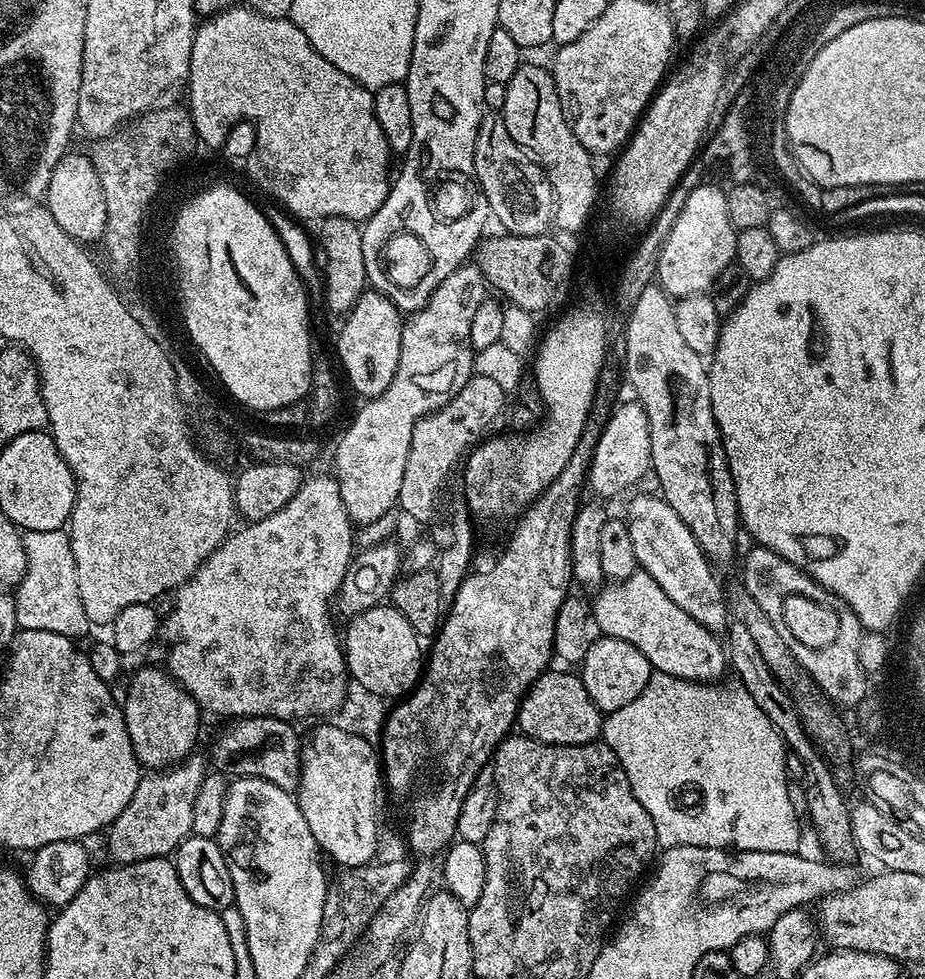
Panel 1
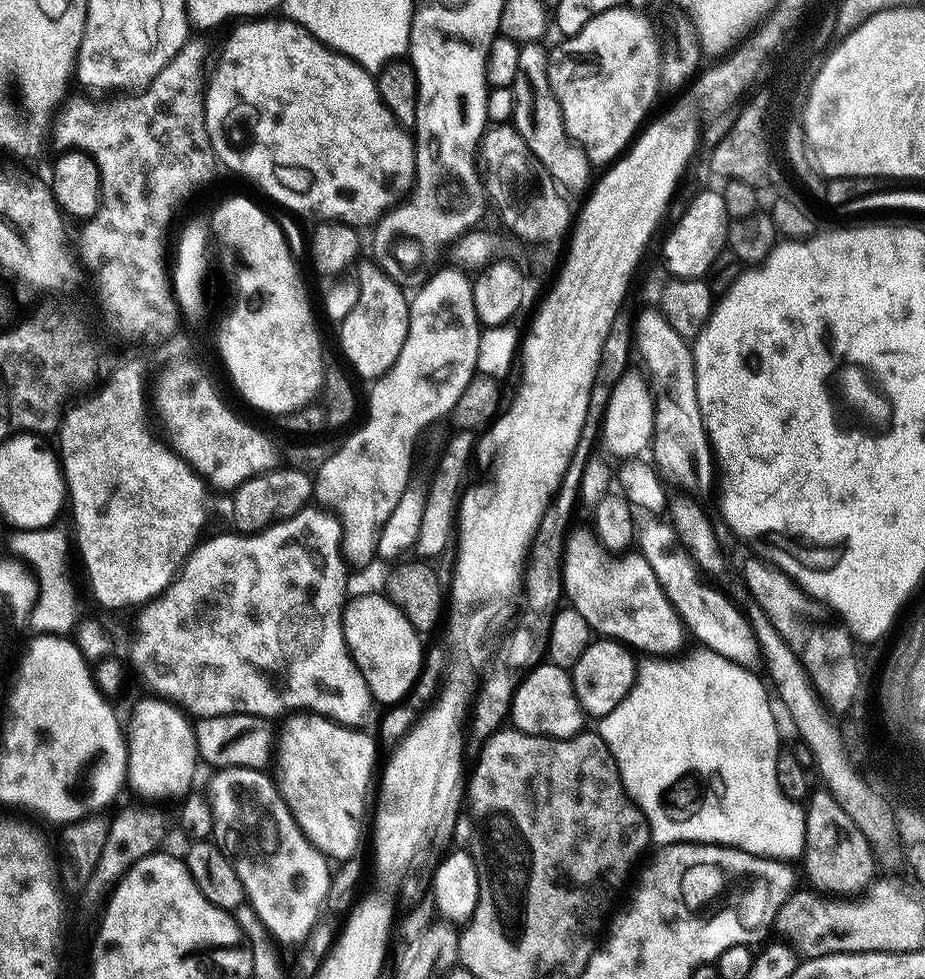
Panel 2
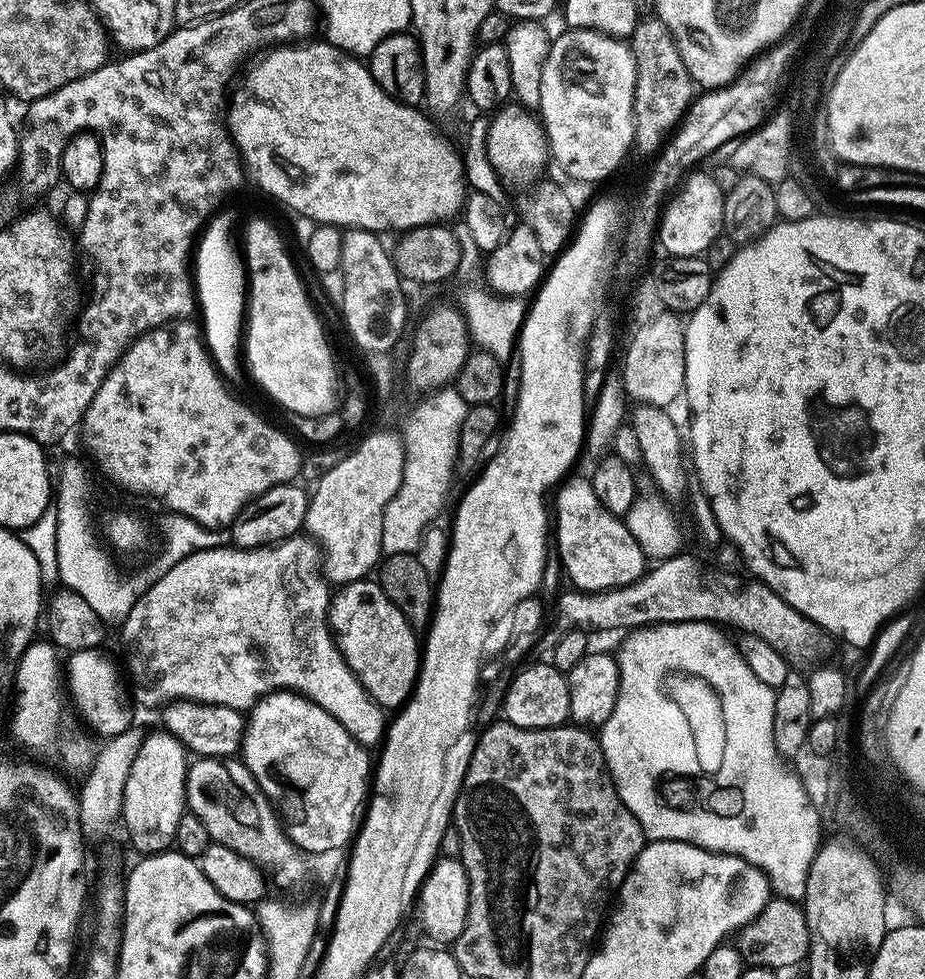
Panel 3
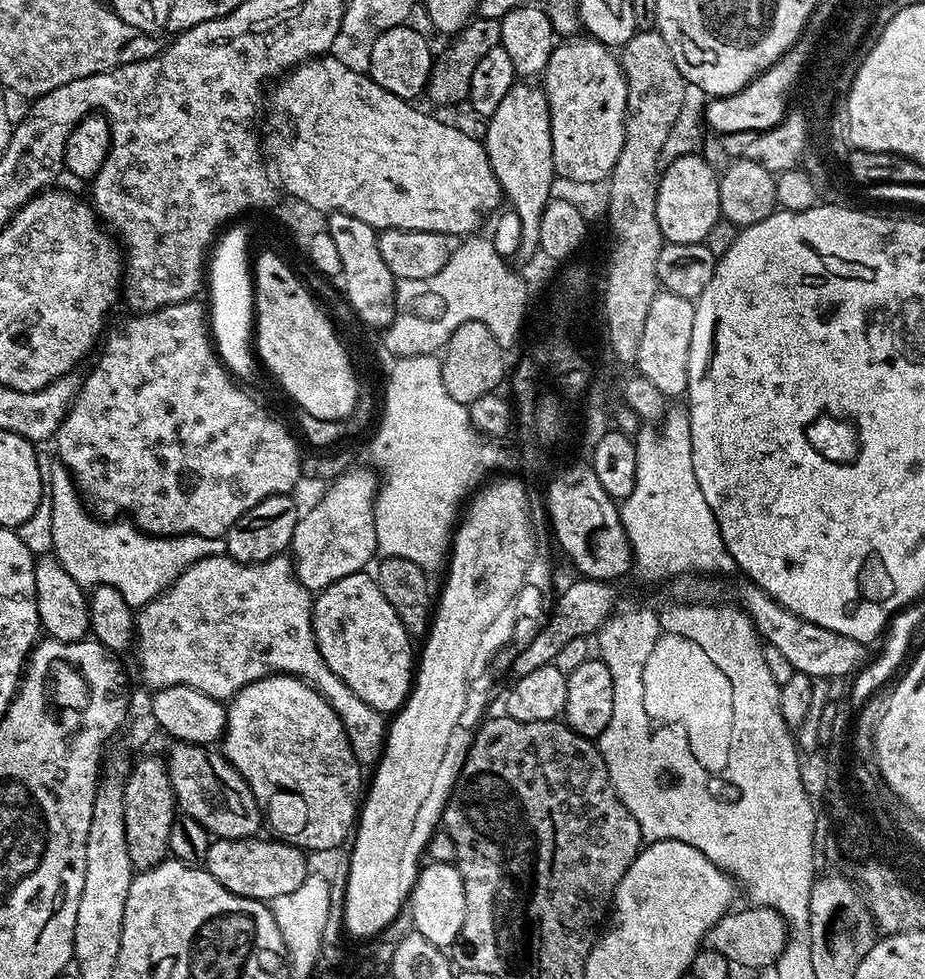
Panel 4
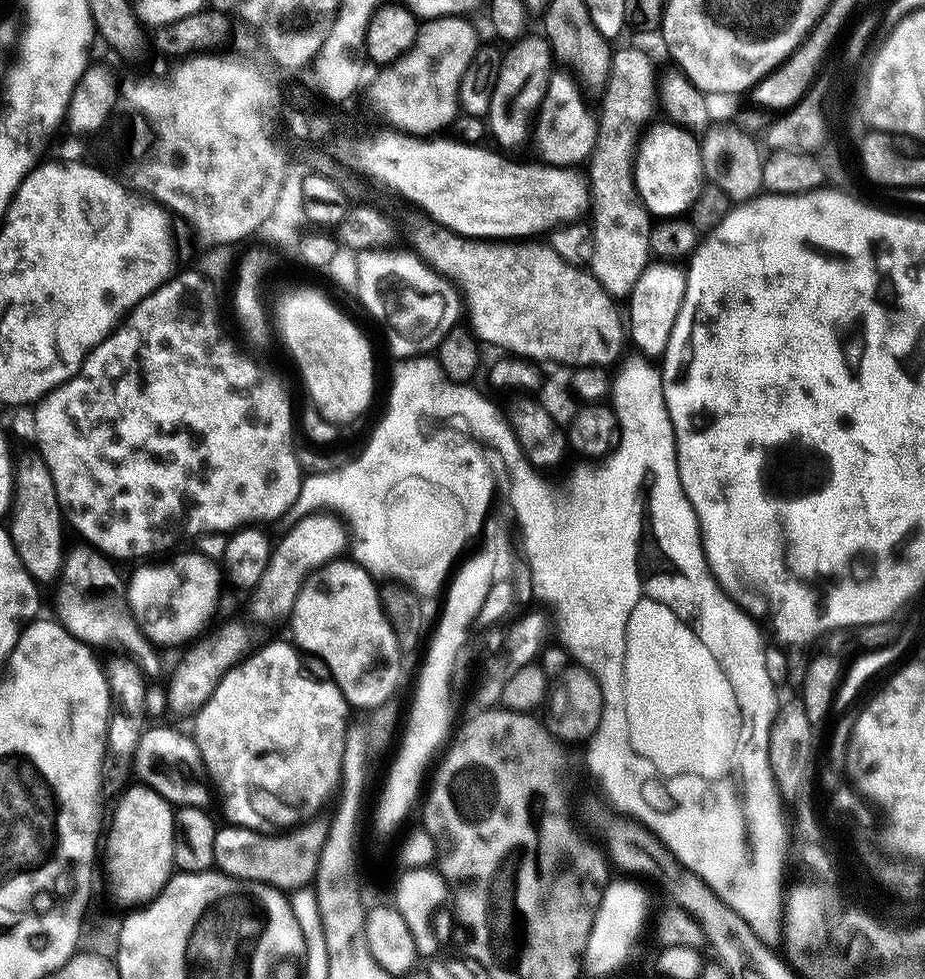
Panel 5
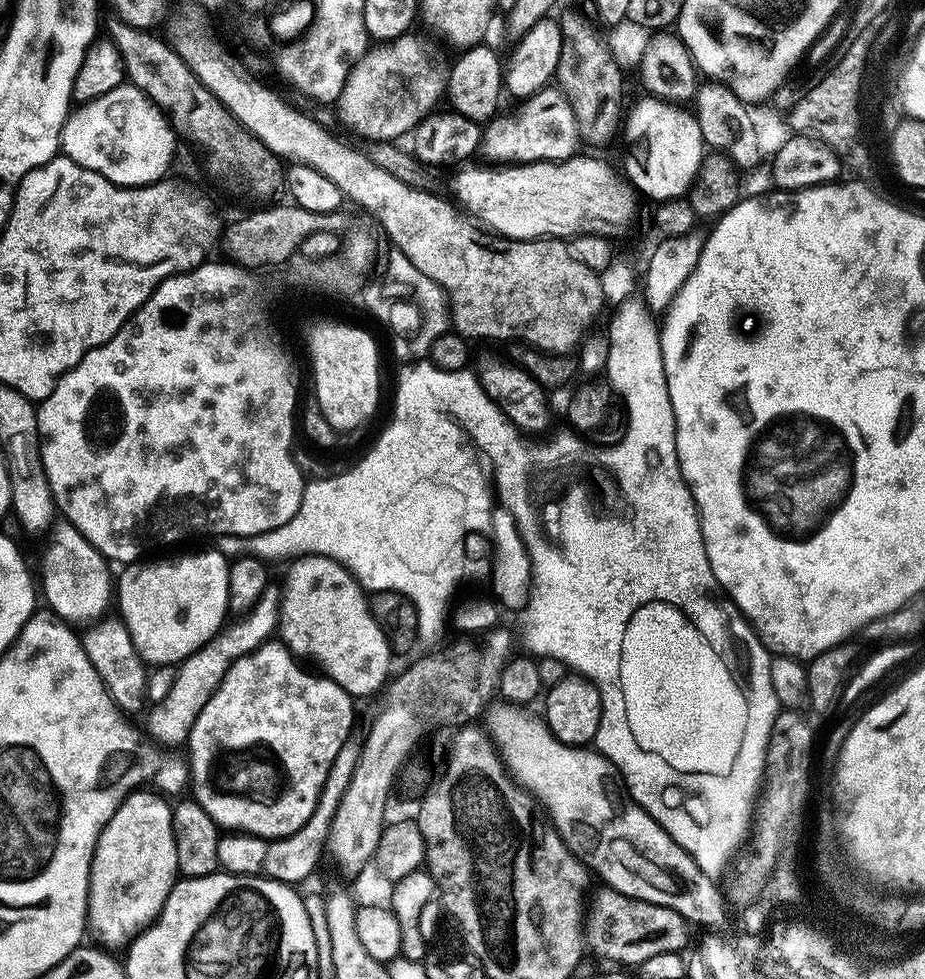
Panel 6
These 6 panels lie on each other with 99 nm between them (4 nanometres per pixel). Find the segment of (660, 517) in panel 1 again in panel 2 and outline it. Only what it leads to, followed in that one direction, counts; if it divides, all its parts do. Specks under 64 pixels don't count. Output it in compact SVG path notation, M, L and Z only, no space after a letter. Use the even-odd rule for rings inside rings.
M669 523L652 524L638 536L638 551L649 562L657 575L657 580L677 614L683 621L685 629L701 645L710 646L713 652L722 654L730 662L743 668L759 669L762 655L756 636L748 625L747 615L740 612L716 588L707 588L700 579L701 573L688 556L688 551L678 542L676 534Z

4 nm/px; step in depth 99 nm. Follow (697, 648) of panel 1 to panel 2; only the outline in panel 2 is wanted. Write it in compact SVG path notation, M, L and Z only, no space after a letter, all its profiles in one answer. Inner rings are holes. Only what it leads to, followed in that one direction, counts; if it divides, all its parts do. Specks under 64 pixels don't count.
M577 528L569 531L564 542L562 588L567 603L578 610L592 630L601 637L617 639L620 643L637 651L640 649L650 656L670 656L679 651L684 636L686 640L686 629L676 608L665 598L657 575L646 558L636 550L611 552L599 541L593 529Z

